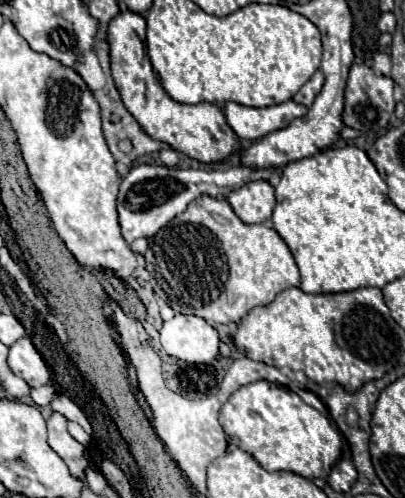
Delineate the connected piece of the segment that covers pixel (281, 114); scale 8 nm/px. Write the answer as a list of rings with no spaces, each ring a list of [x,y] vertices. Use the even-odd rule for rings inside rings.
[[[293,100],[267,108],[249,108],[237,102],[227,102],[221,106],[221,110],[225,114],[227,124],[243,140],[259,140],[265,134],[281,130],[295,118],[307,114],[307,108]]]

